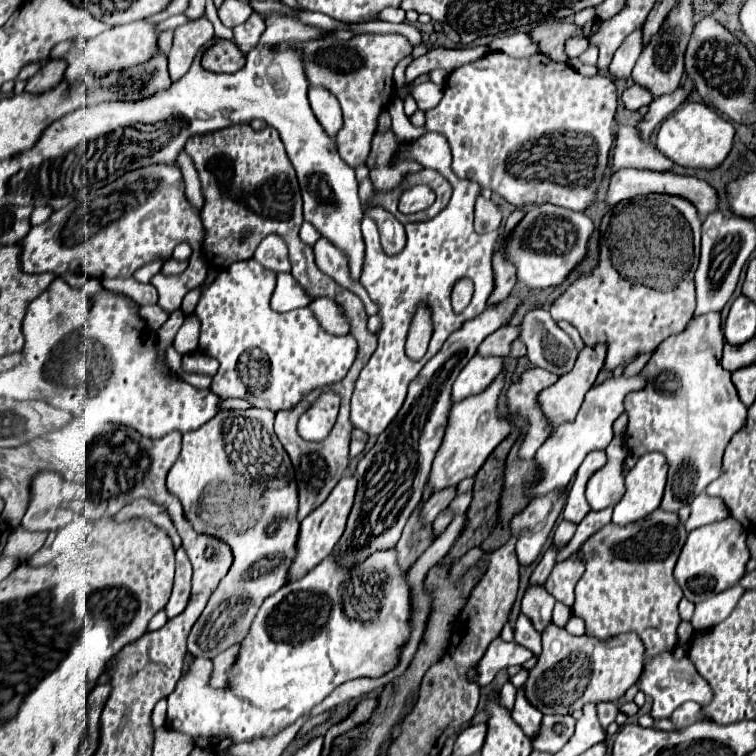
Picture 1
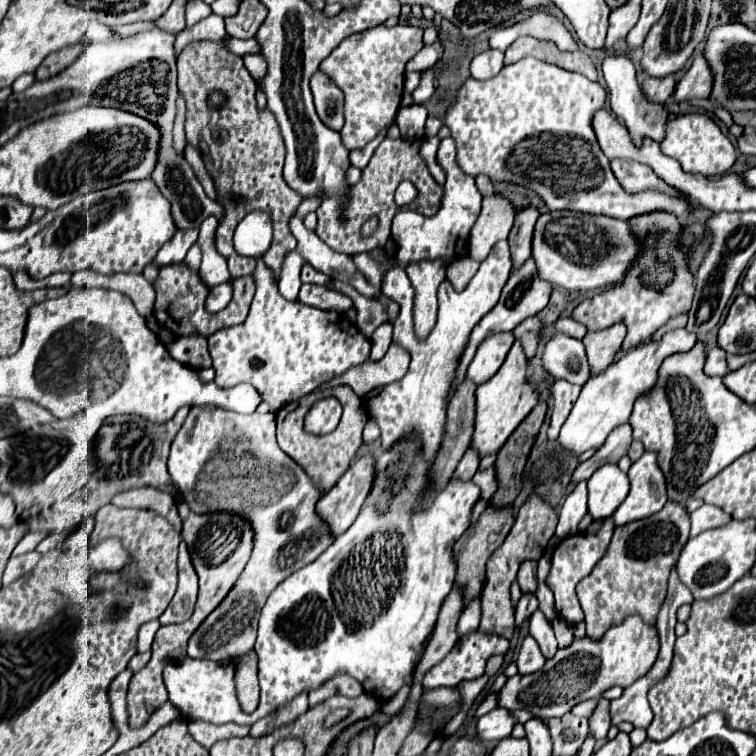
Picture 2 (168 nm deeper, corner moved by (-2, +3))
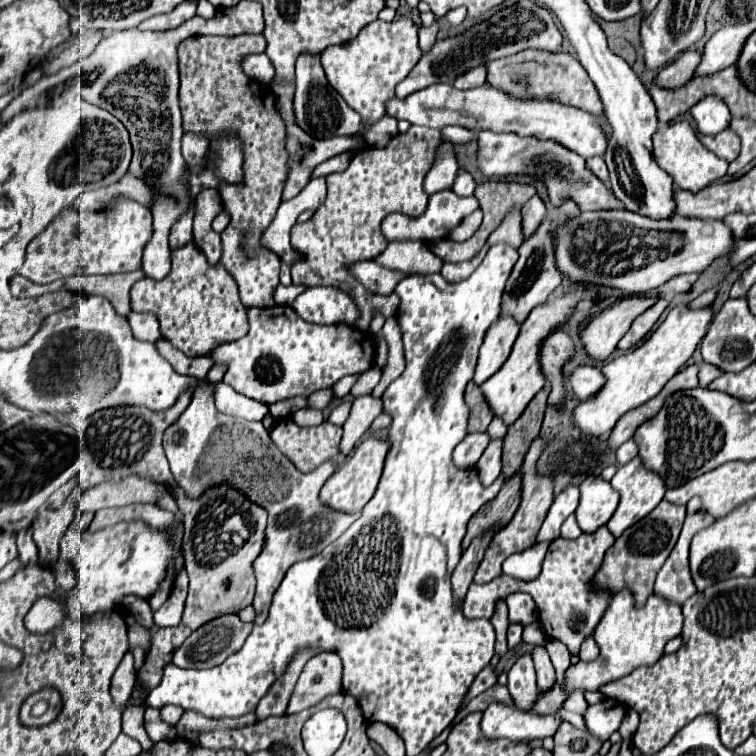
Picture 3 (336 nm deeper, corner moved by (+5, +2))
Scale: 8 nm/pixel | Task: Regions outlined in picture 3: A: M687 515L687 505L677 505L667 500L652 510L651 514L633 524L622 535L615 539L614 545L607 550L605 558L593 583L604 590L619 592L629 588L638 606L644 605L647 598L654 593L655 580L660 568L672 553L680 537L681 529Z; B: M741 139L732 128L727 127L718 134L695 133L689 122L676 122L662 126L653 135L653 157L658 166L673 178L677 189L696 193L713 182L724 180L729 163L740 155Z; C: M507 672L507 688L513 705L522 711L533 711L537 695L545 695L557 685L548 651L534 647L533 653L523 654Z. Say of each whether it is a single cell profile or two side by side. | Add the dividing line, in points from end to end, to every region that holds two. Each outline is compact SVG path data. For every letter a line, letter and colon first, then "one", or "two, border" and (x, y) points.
A: one
B: two, border (697, 133), (696, 137), (708, 149), (729, 162)
C: two, border (531, 654), (536, 676), (536, 688), (539, 694)

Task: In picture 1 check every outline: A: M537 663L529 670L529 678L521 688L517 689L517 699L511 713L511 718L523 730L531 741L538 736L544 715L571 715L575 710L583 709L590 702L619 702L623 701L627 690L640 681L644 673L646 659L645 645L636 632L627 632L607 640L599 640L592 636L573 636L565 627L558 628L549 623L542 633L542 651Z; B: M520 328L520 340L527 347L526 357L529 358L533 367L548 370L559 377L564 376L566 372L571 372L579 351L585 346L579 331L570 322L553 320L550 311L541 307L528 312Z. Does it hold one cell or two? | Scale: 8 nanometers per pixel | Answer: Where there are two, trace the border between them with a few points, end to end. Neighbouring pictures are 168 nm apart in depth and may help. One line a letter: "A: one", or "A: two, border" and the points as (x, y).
A: two, border (522, 687), (526, 700), (544, 714)
B: two, border (557, 321), (556, 323), (566, 333), (578, 351)

